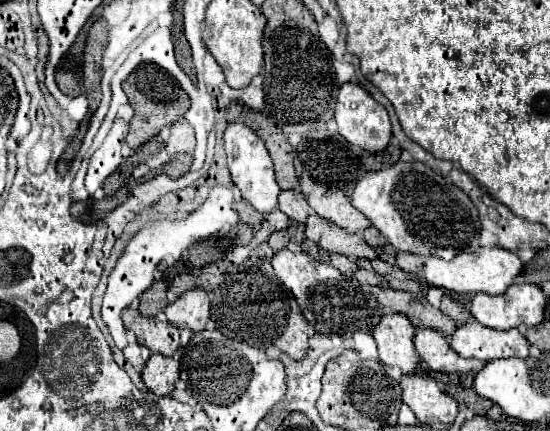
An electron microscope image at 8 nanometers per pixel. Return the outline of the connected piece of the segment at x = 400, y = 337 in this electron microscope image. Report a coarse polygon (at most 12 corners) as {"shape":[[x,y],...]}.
{"shape":[[401,314],[373,330],[379,360],[415,374],[415,326]]}

